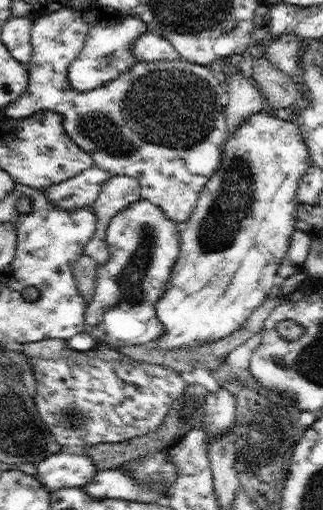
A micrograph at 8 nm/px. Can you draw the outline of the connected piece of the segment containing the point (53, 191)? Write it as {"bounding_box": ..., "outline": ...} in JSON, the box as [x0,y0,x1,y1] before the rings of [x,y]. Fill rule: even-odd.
{"bounding_box":[45,165,109,211],"outline":[[[93,165],[71,179],[51,185],[45,190],[45,196],[49,198],[49,204],[65,211],[92,207],[109,178],[109,172]]]}

